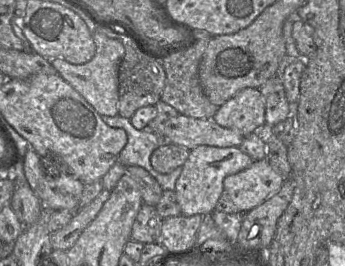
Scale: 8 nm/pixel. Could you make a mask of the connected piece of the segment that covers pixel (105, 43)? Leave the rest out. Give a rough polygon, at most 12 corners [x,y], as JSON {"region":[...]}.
{"region":[[93,33],[84,64],[48,59],[100,116],[118,115],[123,44]]}

